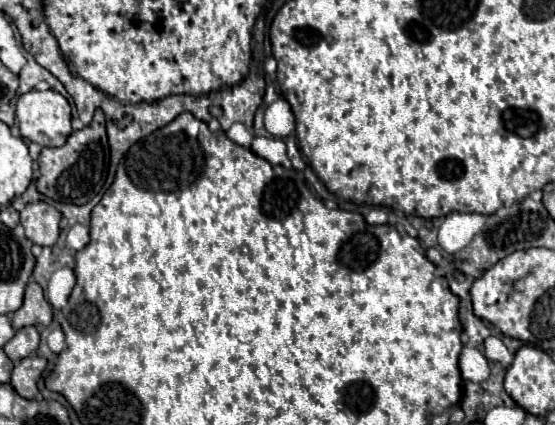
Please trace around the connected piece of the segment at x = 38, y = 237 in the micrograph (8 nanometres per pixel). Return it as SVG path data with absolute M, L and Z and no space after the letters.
M32 202L20 214L20 224L26 230L26 238L40 246L56 244L60 234L60 220L62 214L46 202Z

